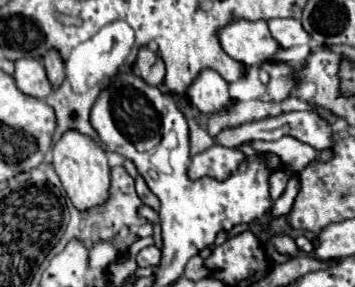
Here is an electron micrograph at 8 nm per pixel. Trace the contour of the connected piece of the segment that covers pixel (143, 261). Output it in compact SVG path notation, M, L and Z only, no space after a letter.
M155 245L145 247L137 255L137 265L139 267L155 267L159 263L159 257L161 257L161 251Z

